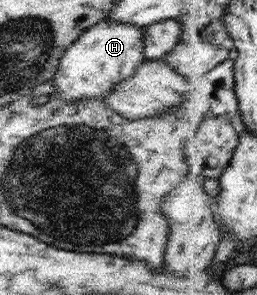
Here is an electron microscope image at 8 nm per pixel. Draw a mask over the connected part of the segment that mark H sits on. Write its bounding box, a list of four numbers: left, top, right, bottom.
[51,19,147,103]

